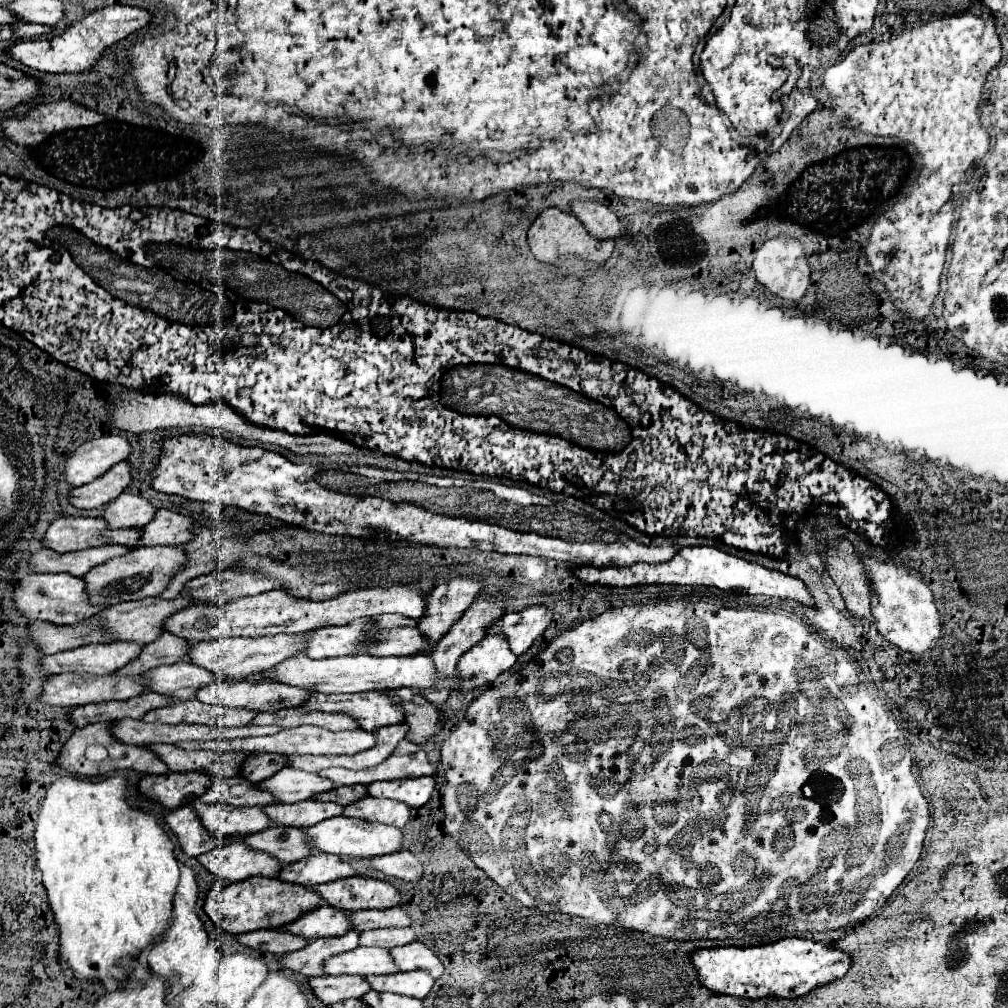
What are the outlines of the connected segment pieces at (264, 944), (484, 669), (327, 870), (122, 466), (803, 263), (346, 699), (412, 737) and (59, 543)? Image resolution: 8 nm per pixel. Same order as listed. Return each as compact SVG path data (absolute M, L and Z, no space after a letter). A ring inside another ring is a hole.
M259 929L259 931L251 931L251 933L243 933L237 935L237 941L249 949L259 949L265 953L273 953L273 955L283 955L289 951L297 951L303 949L309 941L291 933L283 933L277 929Z
M487 635L473 649L461 655L457 671L461 671L465 679L461 679L459 691L473 691L491 685L497 675L511 669L515 661L517 657L509 651L503 635Z
M319 853L311 855L309 859L301 859L297 863L283 865L277 879L297 883L303 887L313 887L319 883L329 883L337 879L345 879L357 875L349 863L343 863L337 855Z
M127 461L113 465L101 479L69 491L69 503L75 509L97 509L117 499L131 483L131 467Z
M775 237L775 239L765 241L755 255L753 271L755 271L757 281L763 287L767 287L773 295L787 299L787 301L799 301L809 287L809 273L811 273L809 263L803 255L801 243L793 237Z
M379 691L351 695L313 693L313 699L307 699L301 707L305 707L305 711L345 711L347 715L353 715L365 731L375 731L377 727L403 721L401 707L393 705L391 699Z
M403 687L397 691L385 691L385 695L393 695L393 703L405 707L405 723L409 725L409 735L405 739L423 745L441 731L441 713L413 689Z
M59 517L51 521L43 545L57 553L81 551L99 545L133 545L141 531L133 529L109 529L97 517Z

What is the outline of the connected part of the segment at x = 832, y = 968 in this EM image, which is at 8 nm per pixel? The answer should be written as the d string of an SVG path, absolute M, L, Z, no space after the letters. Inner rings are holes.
M781 939L777 943L767 943L759 947L713 947L693 951L691 963L697 969L701 985L713 993L763 999L763 997L801 997L815 987L827 985L833 979L843 977L851 959L843 951L837 951L821 941L805 939Z

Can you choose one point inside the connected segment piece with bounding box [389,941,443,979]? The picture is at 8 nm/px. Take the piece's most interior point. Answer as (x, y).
(415, 955)

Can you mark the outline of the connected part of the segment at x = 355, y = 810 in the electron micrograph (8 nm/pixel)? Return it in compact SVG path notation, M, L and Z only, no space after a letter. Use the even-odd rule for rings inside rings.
M365 797L357 803L351 803L343 811L345 817L359 817L365 821L385 823L393 827L403 827L409 821L409 807L401 801L389 801L389 799L373 799Z

